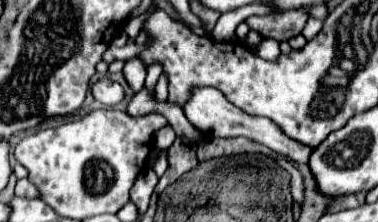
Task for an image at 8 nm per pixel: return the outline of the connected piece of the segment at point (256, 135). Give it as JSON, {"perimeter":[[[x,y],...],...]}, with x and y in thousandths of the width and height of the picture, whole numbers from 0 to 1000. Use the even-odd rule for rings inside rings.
{"perimeter":[[[519,396],[508,414],[508,441],[492,459],[487,477],[487,514],[492,532],[540,604],[550,613],[582,613],[582,622],[619,622],[619,613],[651,613],[661,631],[677,631],[698,658],[709,658],[714,676],[725,676],[730,694],[746,694],[778,730],[815,730],[820,694],[825,694],[825,658],[804,658],[772,622],[762,622],[741,568],[730,568],[720,541],[693,532],[693,523],[661,523],[646,514],[635,486],[614,477],[593,423],[571,396]]]}

